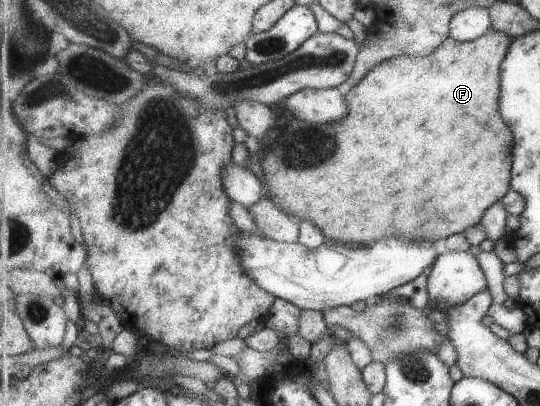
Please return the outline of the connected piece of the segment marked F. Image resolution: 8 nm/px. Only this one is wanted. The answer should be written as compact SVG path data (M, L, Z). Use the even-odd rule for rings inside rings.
M490 29L482 37L468 43L460 43L456 39L449 37L436 51L430 55L401 55L392 57L388 61L383 61L374 67L366 77L350 90L345 96L348 102L350 115L348 119L342 119L338 123L328 123L320 125L294 119L280 139L272 145L272 151L263 151L261 167L264 175L265 197L272 203L297 221L309 221L323 232L325 241L331 243L357 243L361 246L373 246L382 237L394 235L404 235L414 241L434 243L434 241L444 240L450 235L464 233L468 227L478 225L484 217L486 211L496 203L506 197L511 190L512 167L514 155L515 135L510 129L510 125L504 121L498 103L500 103L500 85L502 85L502 69L500 65L504 61L512 45L512 36L508 33Z

